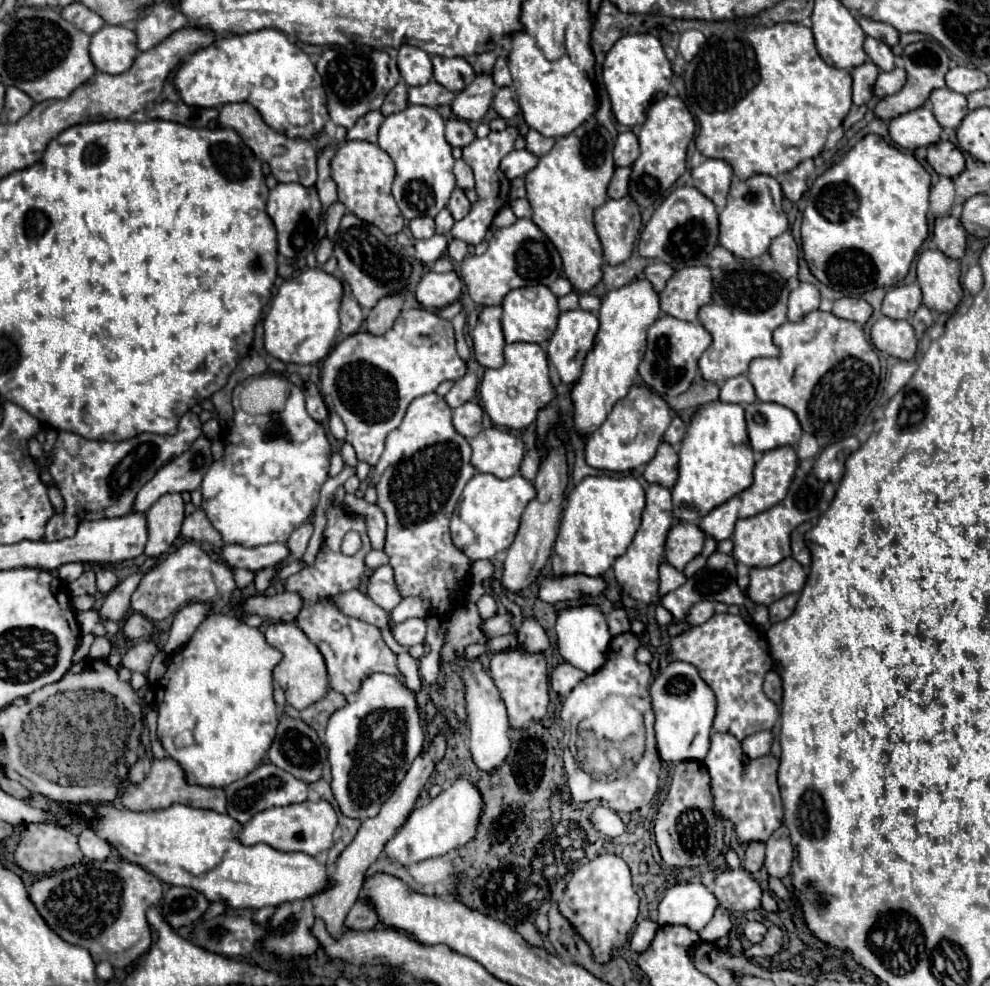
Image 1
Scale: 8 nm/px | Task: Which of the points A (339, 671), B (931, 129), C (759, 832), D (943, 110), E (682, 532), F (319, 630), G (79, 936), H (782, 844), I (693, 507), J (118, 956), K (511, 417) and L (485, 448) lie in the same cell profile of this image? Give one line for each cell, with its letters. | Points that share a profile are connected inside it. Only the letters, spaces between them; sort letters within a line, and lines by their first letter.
A F
B
C
D
E
G J
H
I
K
L

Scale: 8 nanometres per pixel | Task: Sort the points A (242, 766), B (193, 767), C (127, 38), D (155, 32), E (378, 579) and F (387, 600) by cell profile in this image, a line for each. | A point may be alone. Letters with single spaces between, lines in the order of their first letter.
A B
C
D
E F

